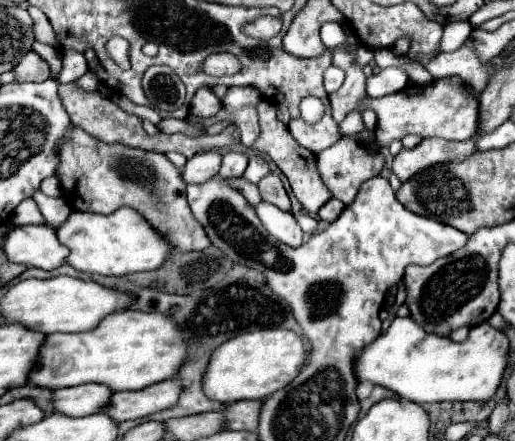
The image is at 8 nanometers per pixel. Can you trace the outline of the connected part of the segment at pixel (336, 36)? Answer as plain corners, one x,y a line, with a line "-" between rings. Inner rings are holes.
338,22
324,23
324,25
322,25
322,43
324,43
328,49
334,49
334,47
338,47
338,45
359,44
359,41
354,35
348,35
348,33
344,33
344,37
342,37
342,25

